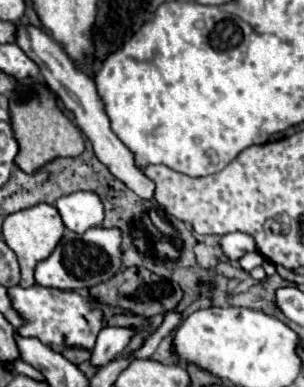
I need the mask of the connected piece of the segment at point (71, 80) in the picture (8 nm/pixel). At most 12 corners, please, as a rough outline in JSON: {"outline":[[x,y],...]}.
{"outline":[[40,28],[16,44],[40,66],[94,154],[140,198],[152,180],[112,132],[94,80]]}

